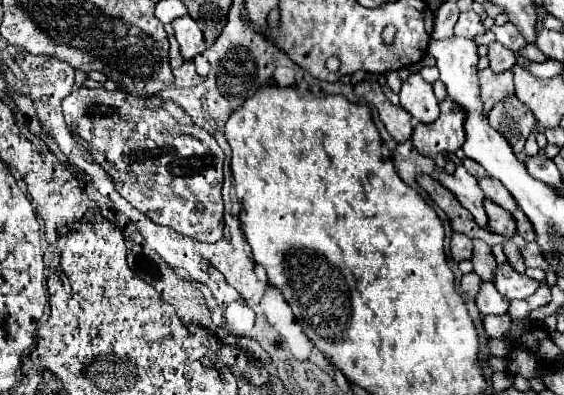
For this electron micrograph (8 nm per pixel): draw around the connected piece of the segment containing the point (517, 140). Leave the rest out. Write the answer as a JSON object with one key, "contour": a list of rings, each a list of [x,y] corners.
{"contour":[[[510,97],[494,105],[494,109],[488,113],[488,119],[490,119],[490,125],[510,141],[514,153],[522,155],[526,139],[532,127],[536,125],[536,119],[528,111],[528,107],[524,107],[518,101],[518,97]]]}

